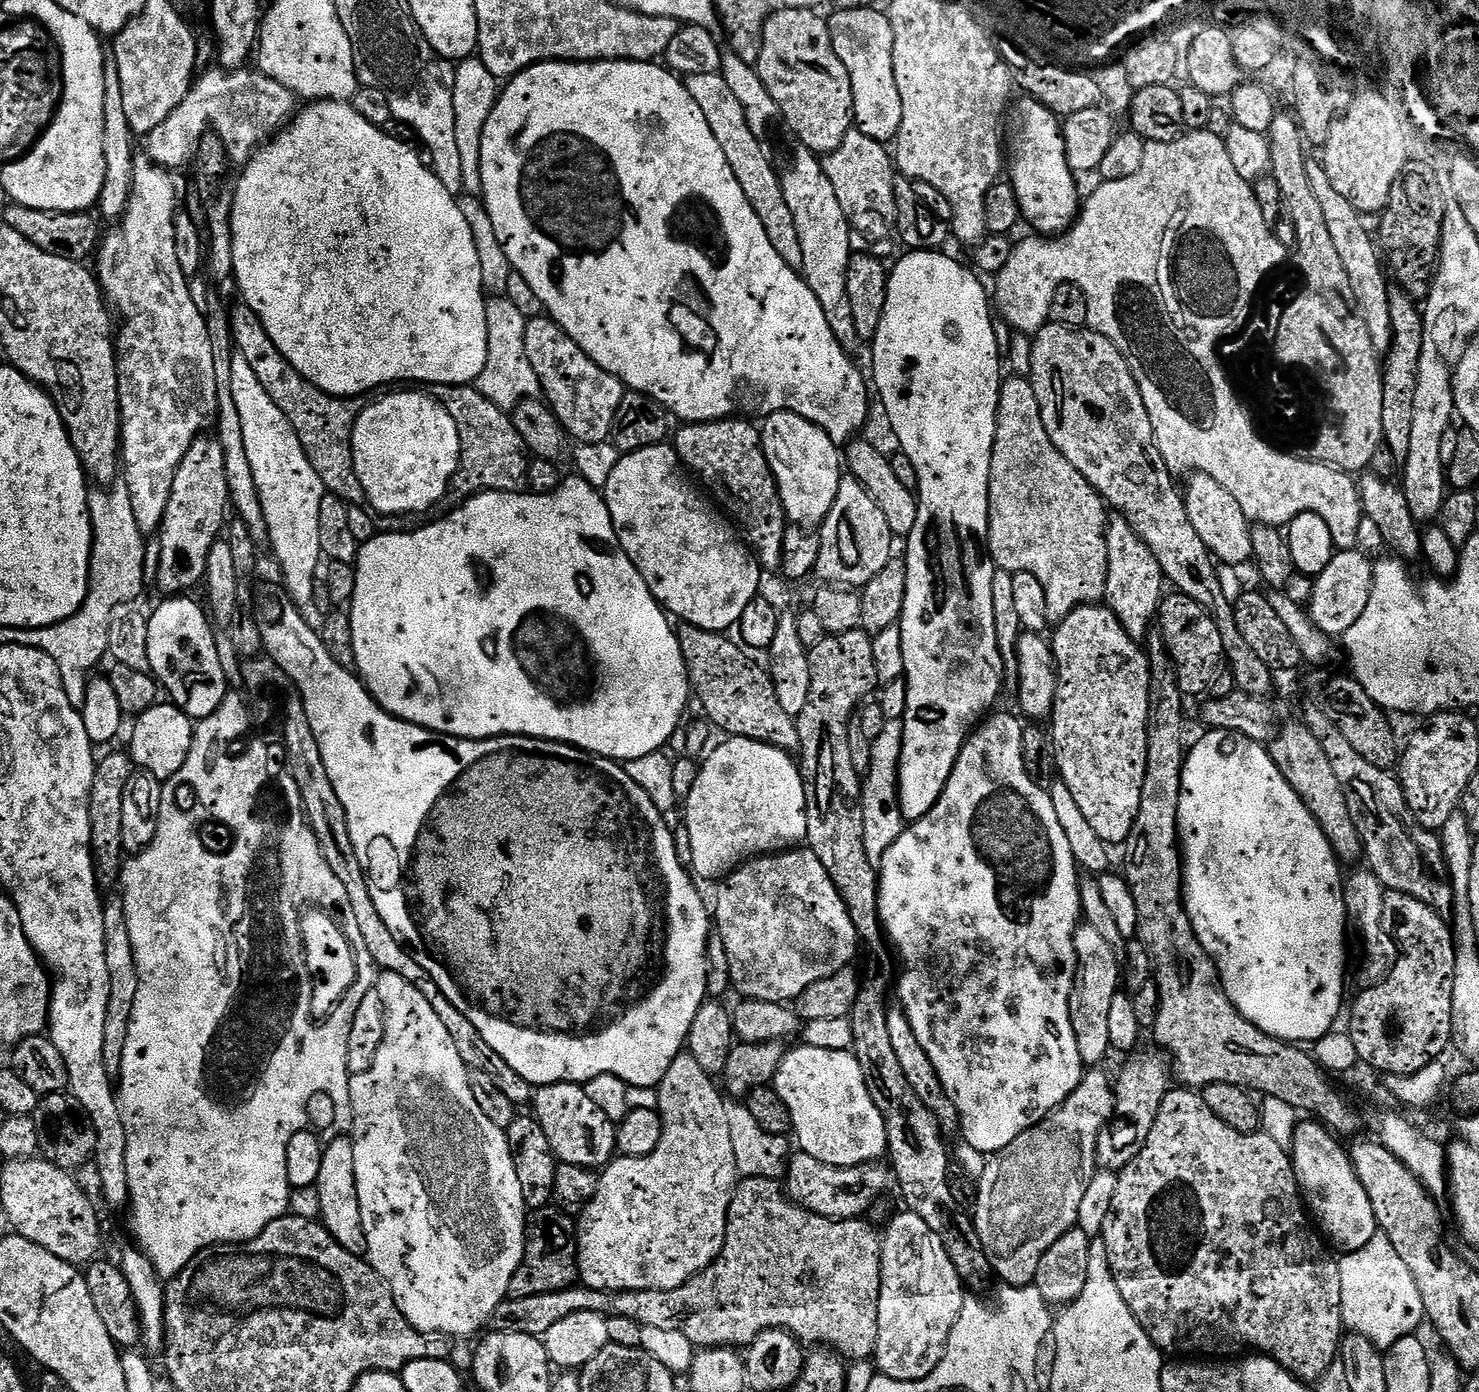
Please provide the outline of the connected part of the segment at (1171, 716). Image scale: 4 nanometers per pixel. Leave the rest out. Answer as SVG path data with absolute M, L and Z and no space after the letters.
M1152 630L1146 639L1146 655L1150 670L1150 714L1148 715L1148 741L1146 742L1146 778L1142 782L1142 802L1138 802L1138 818L1134 818L1132 833L1128 835L1124 852L1122 875L1134 896L1137 907L1135 935L1152 960L1154 983L1160 992L1158 1022L1150 1030L1156 1035L1165 1053L1170 1055L1170 1068L1175 1079L1189 1090L1203 1090L1214 1083L1229 1083L1230 1086L1247 1089L1252 1094L1280 1098L1300 1114L1311 1114L1319 1123L1327 1126L1341 1137L1355 1137L1360 1128L1360 1116L1356 1108L1332 1085L1333 1077L1321 1068L1319 1060L1303 1047L1276 1040L1254 1026L1232 1005L1220 985L1220 971L1211 956L1196 940L1196 932L1188 913L1184 911L1184 869L1180 844L1178 802L1182 786L1182 770L1186 755L1184 744L1184 703L1186 697L1178 686L1176 663L1159 630Z

